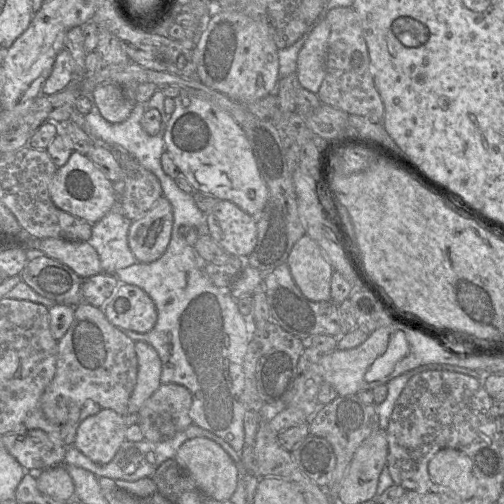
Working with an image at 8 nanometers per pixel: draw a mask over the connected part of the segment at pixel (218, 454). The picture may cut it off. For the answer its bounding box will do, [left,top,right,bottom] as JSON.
[174,437,238,501]

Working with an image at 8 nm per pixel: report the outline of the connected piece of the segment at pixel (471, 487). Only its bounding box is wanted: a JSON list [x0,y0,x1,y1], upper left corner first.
[428,449,477,500]

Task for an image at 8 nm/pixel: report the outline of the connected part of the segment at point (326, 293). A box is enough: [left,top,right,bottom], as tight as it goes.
[287,235,334,300]

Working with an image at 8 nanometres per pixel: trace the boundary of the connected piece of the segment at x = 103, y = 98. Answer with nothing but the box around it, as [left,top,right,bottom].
[92,83,135,123]

